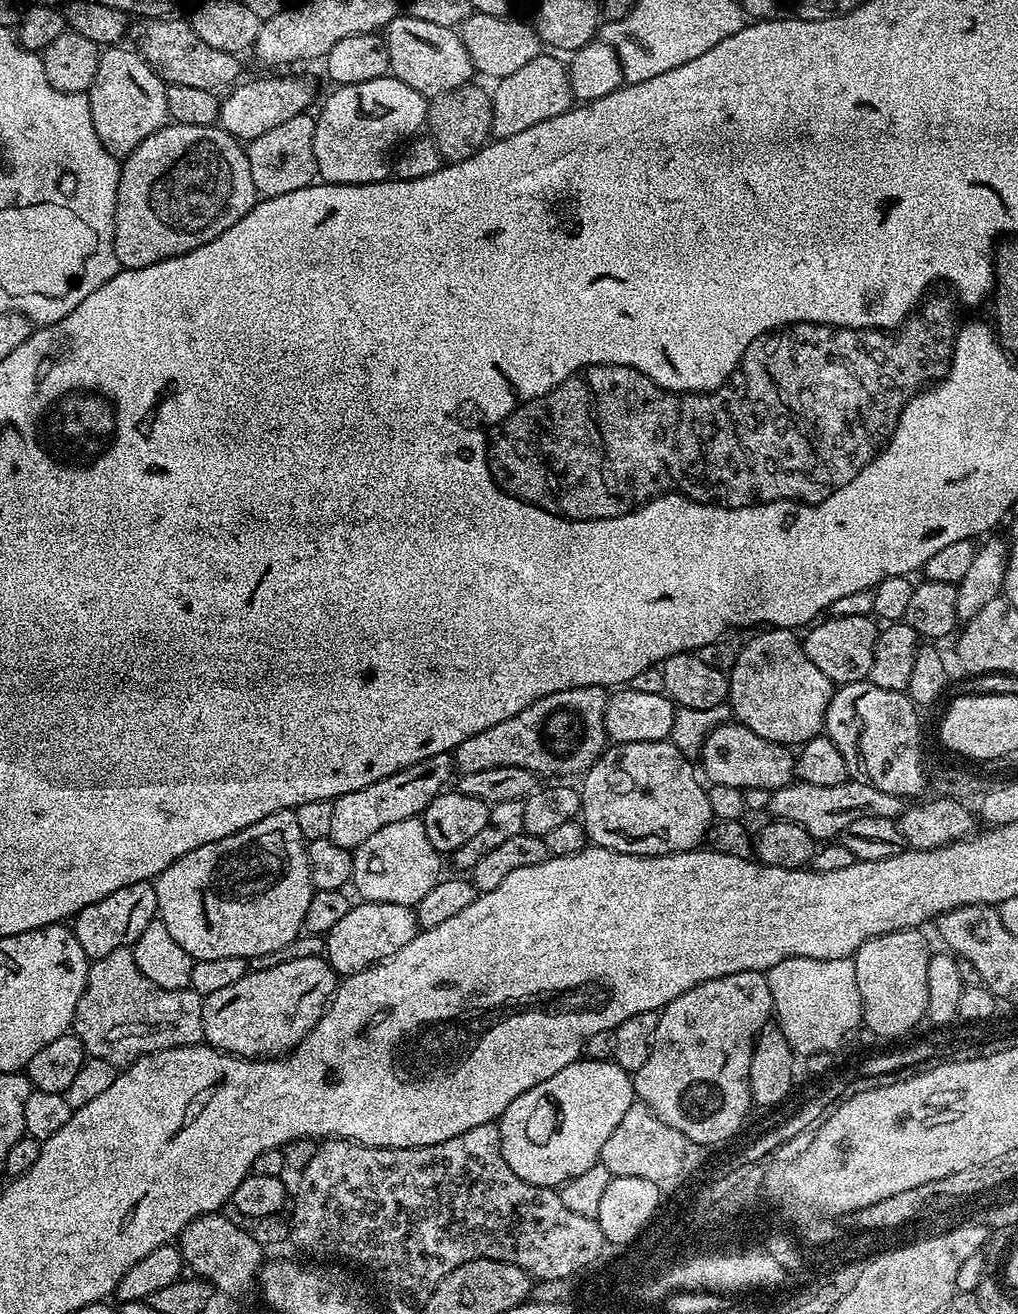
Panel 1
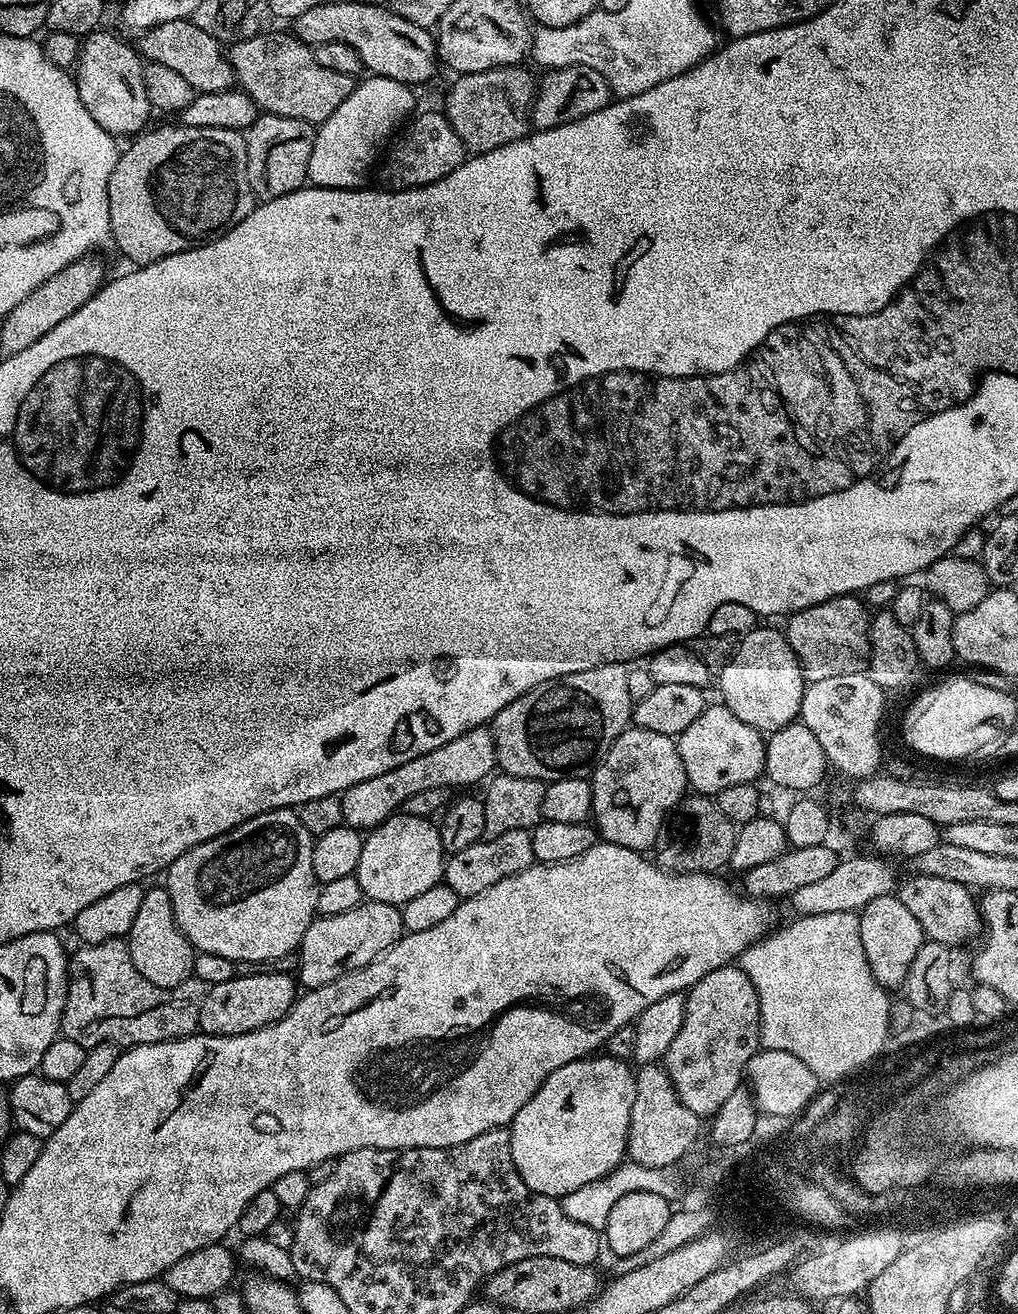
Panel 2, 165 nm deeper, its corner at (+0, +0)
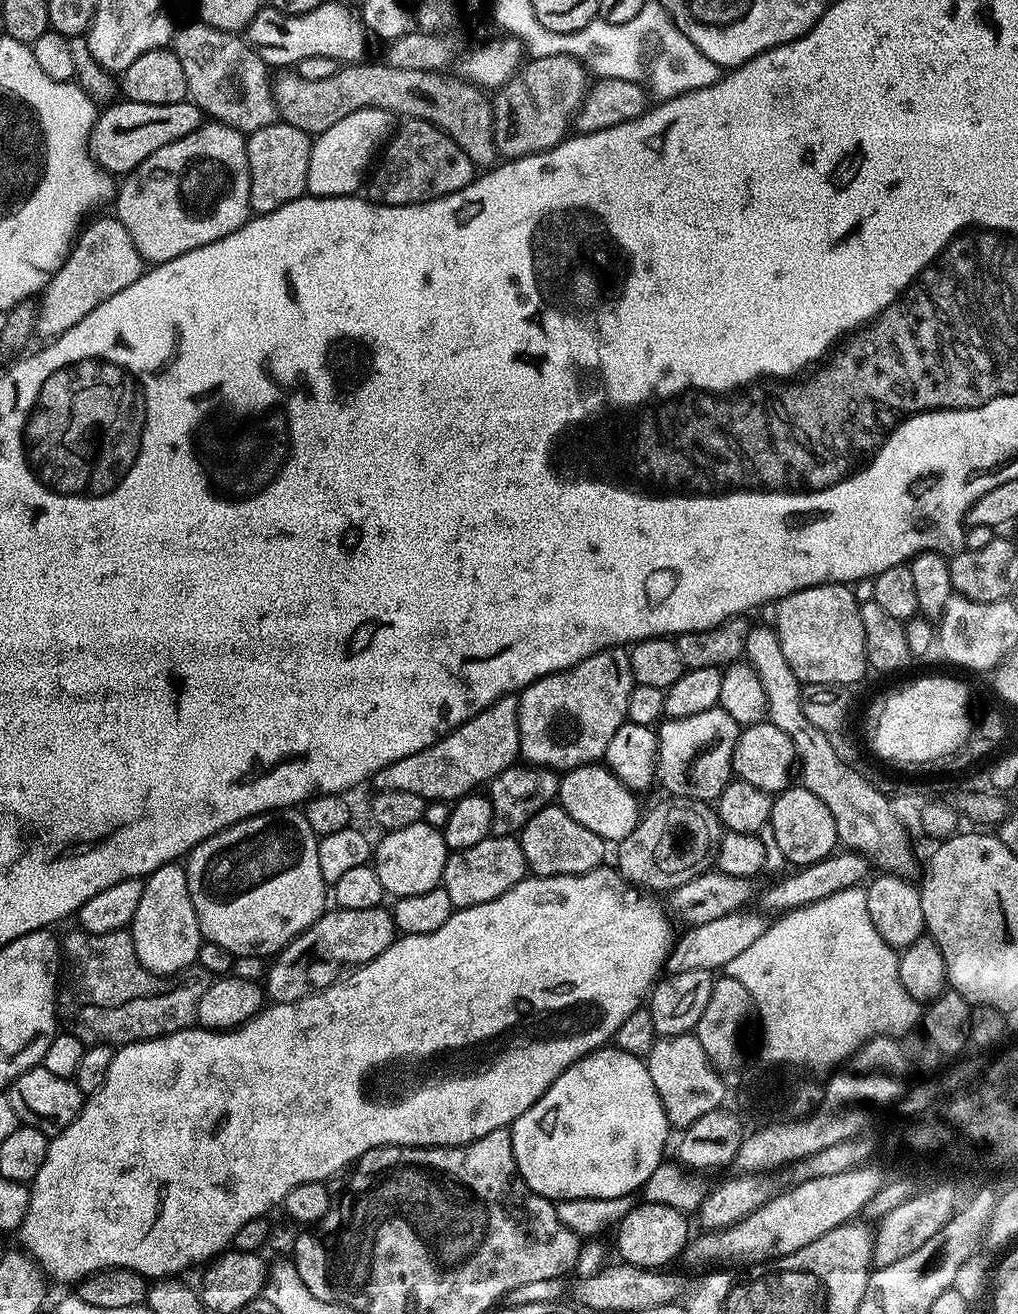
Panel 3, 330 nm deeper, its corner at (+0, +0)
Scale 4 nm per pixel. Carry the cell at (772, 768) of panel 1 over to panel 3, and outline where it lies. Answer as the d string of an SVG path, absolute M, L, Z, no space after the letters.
M719 706L702 710L702 714L690 714L690 718L665 719L659 725L656 746L656 778L659 787L664 787L668 791L665 793L672 798L715 801L728 781L733 779L734 746L741 731L741 725Z

